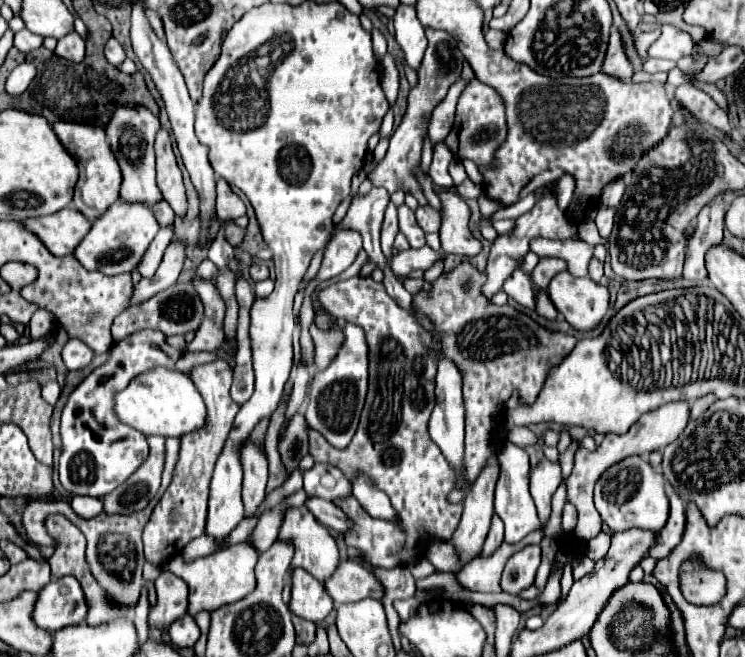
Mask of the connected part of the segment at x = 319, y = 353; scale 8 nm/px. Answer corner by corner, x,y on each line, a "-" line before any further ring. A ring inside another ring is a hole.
333,320
333,326
329,330
321,330
315,324
311,324
309,332
311,332
313,344
315,344
313,364
315,364
315,370
319,372
319,370
325,370
333,362
335,354
339,352
341,344
343,344
343,332
335,320

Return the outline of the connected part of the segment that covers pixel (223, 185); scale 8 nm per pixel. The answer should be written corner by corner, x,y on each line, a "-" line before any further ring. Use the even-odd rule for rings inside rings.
219,178
217,180
217,218
223,220
223,218
239,218
245,214
245,204
243,200
231,190
231,186

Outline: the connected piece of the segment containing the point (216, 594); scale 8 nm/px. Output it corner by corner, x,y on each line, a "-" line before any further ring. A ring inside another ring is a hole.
243,542
231,548
223,548
211,556
205,558
197,558
195,562
183,562
181,554
175,554
173,558
165,560
161,564
161,568
177,574
179,578
183,578
189,584
191,590
191,598
189,598
189,614
195,616
201,610
217,610
219,606
231,604
243,596
247,596
249,592
255,590
257,586
257,578
255,578
255,564
257,564
257,550
253,546
253,542

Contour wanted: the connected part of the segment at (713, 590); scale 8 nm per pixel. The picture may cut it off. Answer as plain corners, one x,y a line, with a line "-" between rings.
691,556
681,566
681,592
693,604
717,604
725,596
725,576
717,570
705,568
699,556

